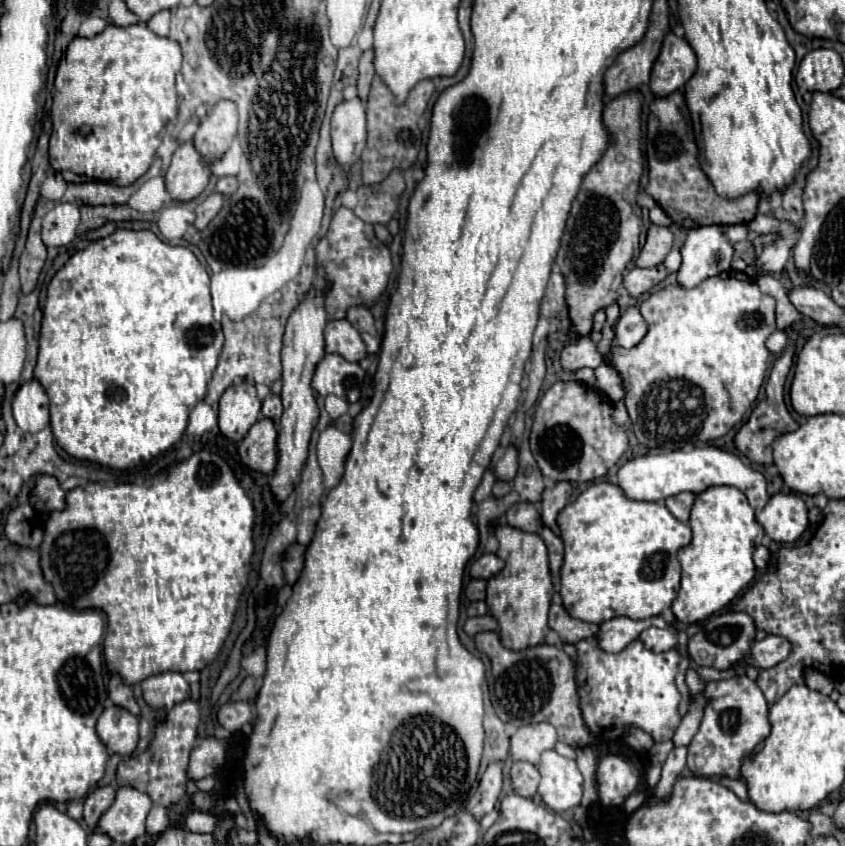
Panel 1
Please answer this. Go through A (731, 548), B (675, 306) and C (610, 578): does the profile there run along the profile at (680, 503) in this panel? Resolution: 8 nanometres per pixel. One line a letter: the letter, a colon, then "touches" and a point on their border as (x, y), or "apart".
A: touches (691, 508)
B: apart
C: touches (673, 514)

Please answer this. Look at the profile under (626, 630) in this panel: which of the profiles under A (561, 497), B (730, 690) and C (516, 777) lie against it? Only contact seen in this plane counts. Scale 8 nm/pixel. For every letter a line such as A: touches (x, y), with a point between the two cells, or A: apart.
A: apart
B: apart
C: apart

